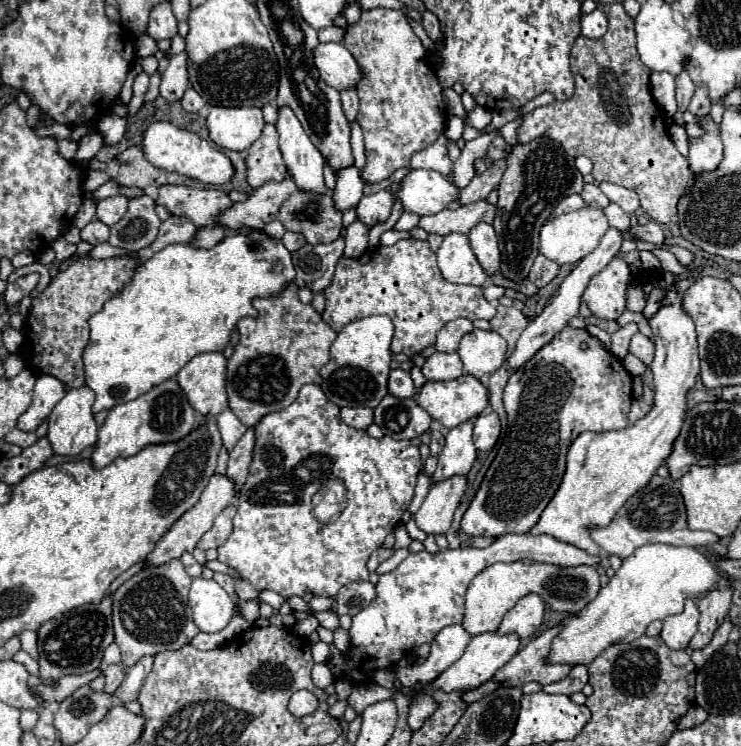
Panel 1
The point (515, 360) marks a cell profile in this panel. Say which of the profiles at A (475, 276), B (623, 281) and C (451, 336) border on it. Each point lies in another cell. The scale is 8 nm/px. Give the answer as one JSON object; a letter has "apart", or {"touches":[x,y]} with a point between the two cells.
{"A":"apart","B":{"touches":[592,277]},"C":"apart"}

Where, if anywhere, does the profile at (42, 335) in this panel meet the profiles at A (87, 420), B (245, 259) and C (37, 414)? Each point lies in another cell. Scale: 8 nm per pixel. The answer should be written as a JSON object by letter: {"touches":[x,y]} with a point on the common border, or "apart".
{"A":{"touches":[76,387]},"B":{"touches":[117,294]},"C":{"touches":[56,378]}}

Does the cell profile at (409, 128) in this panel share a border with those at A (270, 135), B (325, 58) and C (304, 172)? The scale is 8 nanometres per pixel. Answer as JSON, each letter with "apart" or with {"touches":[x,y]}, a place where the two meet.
{"A":"apart","B":{"touches":[356,62]},"C":"apart"}

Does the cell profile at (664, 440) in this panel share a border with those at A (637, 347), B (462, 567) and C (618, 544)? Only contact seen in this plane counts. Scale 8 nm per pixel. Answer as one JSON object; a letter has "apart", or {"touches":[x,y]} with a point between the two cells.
{"A":{"touches":[654,352]},"B":{"touches":[566,543]},"C":{"touches":[614,517]}}

